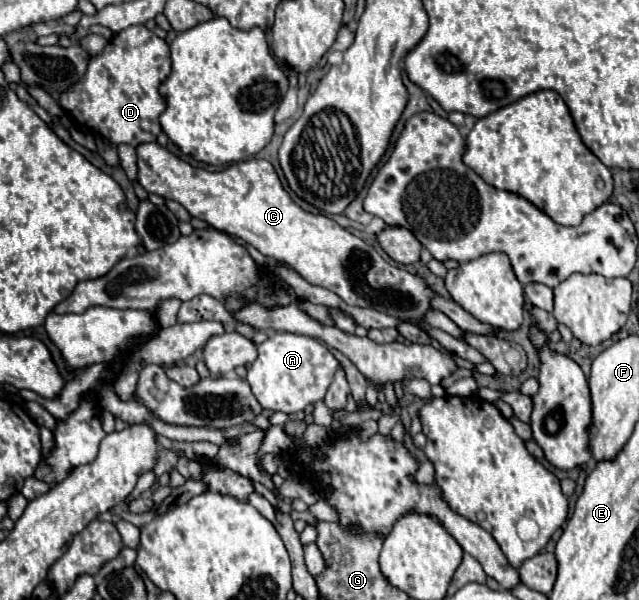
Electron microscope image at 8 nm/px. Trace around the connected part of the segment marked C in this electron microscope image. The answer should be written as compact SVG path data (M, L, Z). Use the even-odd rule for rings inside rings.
M157 142L139 144L135 148L137 152L137 180L149 194L159 194L165 200L179 202L193 218L209 222L213 228L223 230L227 234L235 234L249 242L253 248L257 248L261 254L271 256L279 262L285 262L293 266L309 284L323 286L335 294L339 294L347 304L361 306L361 308L375 308L387 316L395 316L401 320L419 320L423 312L429 310L429 300L435 296L435 292L417 276L399 270L385 262L381 254L361 238L353 236L345 228L341 228L335 220L323 216L323 214L311 214L305 212L299 204L295 204L289 196L289 192L283 188L275 168L267 160L247 160L247 162L235 162L227 166L221 172L209 172L203 168L195 168L189 162L183 162Z

